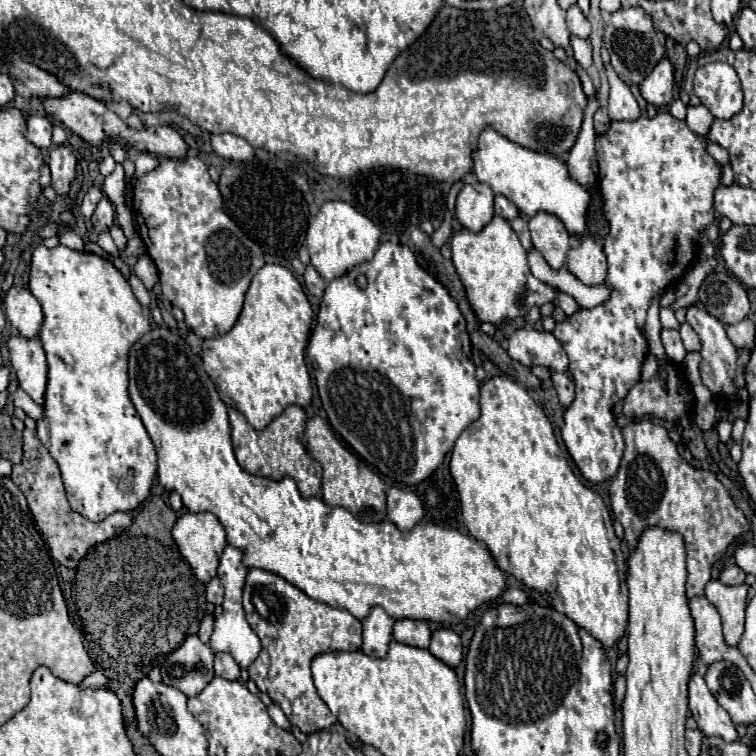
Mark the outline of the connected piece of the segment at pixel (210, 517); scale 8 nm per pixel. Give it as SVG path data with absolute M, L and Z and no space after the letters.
M183 512L173 526L173 538L195 576L207 584L217 574L221 552L227 546L217 516L211 512Z

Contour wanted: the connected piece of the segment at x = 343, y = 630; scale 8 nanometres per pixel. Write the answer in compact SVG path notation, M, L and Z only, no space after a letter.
M251 568L245 578L243 608L249 626L263 642L261 654L247 668L251 680L255 680L261 692L275 700L289 722L301 732L313 734L331 728L337 718L329 712L329 706L319 698L313 686L311 660L323 652L361 650L361 620L347 610L331 608L329 604L309 598L285 578L261 568Z

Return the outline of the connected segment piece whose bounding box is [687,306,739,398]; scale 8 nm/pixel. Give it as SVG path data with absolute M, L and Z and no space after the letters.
M691 306L687 308L687 324L697 332L697 336L701 338L701 364L699 364L699 370L701 370L701 380L703 384L717 396L727 396L727 398L733 398L735 396L735 384L733 384L733 378L735 378L735 366L737 366L737 348L729 342L727 334L725 334L725 326L711 314L707 314L705 310L697 308L697 306Z

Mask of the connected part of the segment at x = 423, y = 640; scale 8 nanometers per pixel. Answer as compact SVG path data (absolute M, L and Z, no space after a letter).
M397 620L393 626L393 636L397 642L403 642L415 648L429 648L431 626L421 620Z

